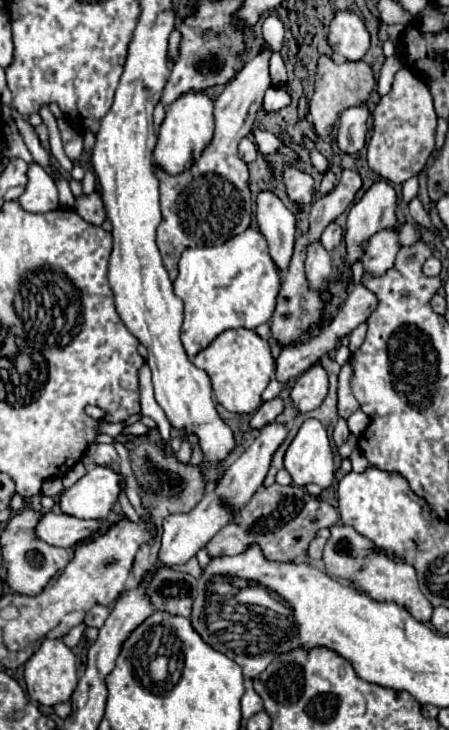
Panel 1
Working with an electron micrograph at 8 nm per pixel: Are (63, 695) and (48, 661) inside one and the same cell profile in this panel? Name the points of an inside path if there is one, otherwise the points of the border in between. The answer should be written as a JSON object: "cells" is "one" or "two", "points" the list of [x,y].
{"cells":"one","points":[[65,692]]}

